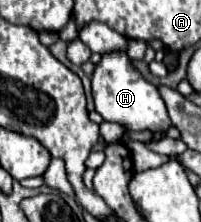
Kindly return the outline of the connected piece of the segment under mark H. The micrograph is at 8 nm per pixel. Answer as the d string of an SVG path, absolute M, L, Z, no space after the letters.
M115 50L113 54L101 54L101 60L91 76L91 94L95 110L103 116L103 120L119 122L127 130L165 132L171 126L165 102L157 88L141 76L141 72L129 62L127 54L121 54L121 50Z

